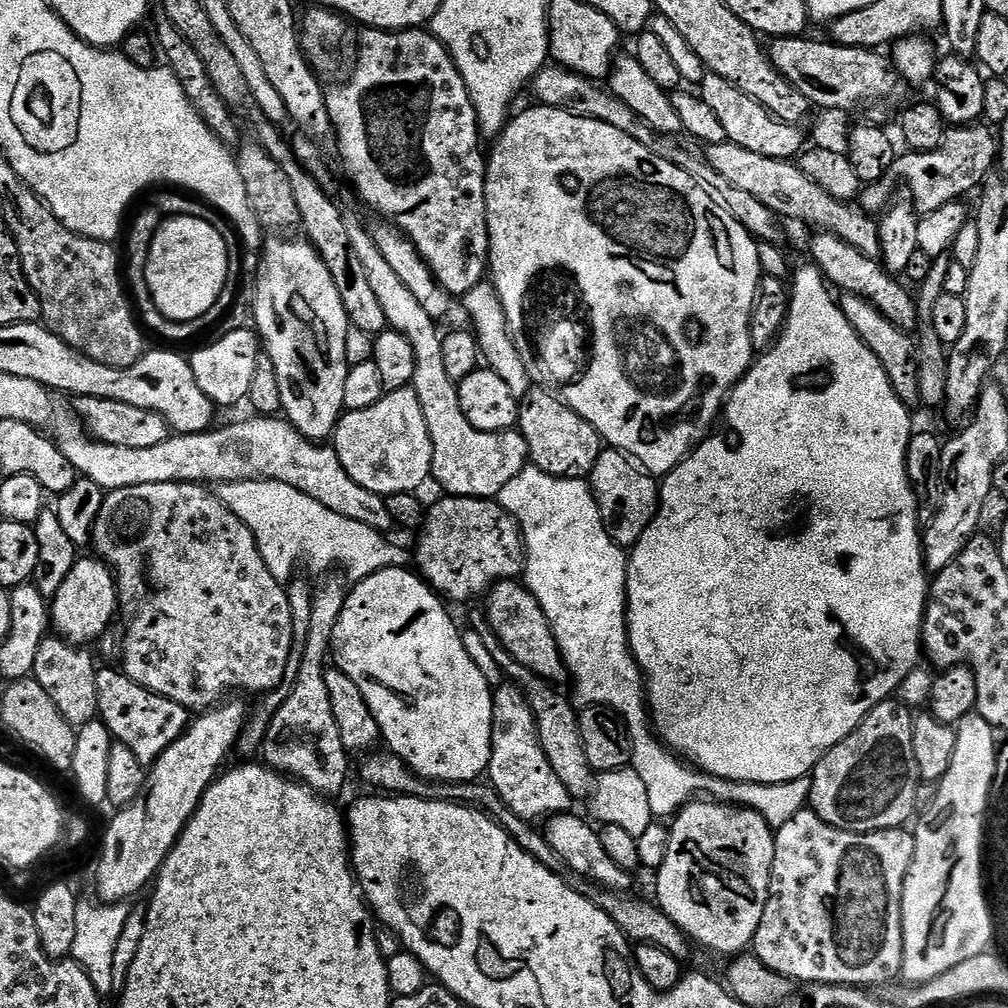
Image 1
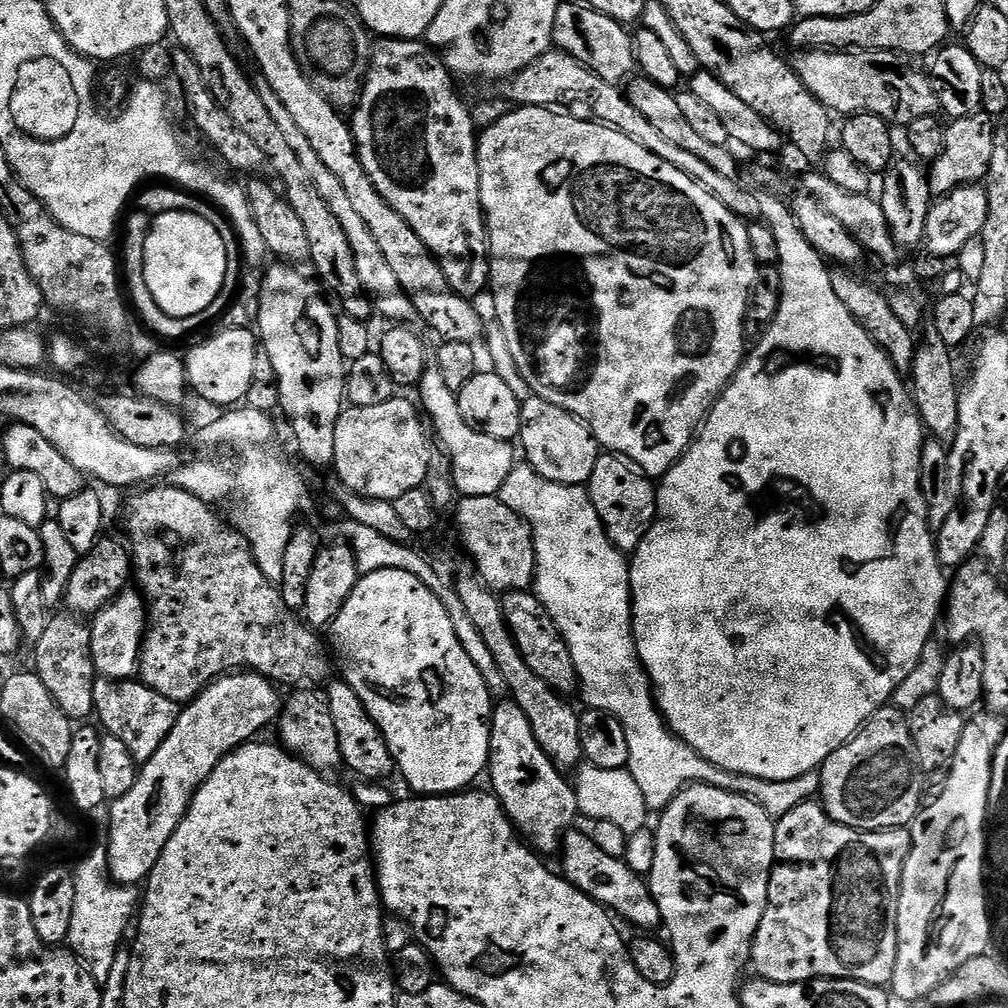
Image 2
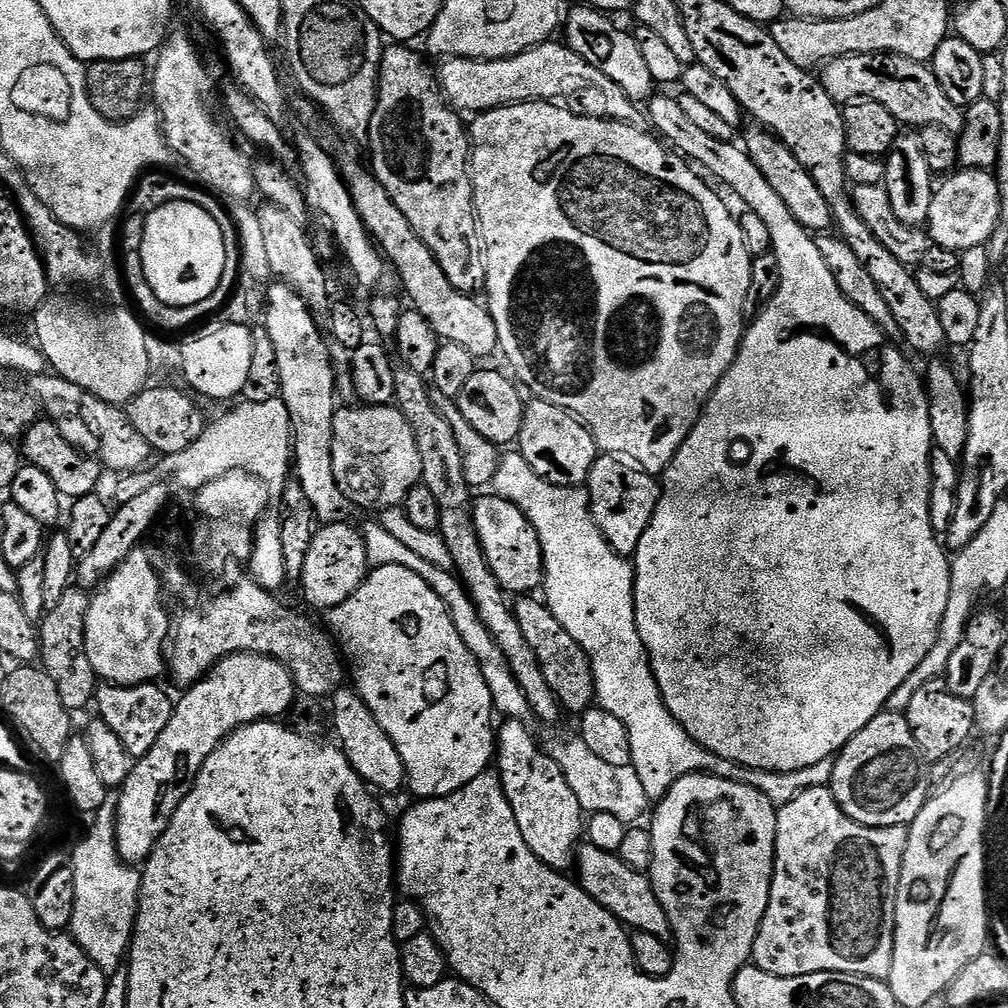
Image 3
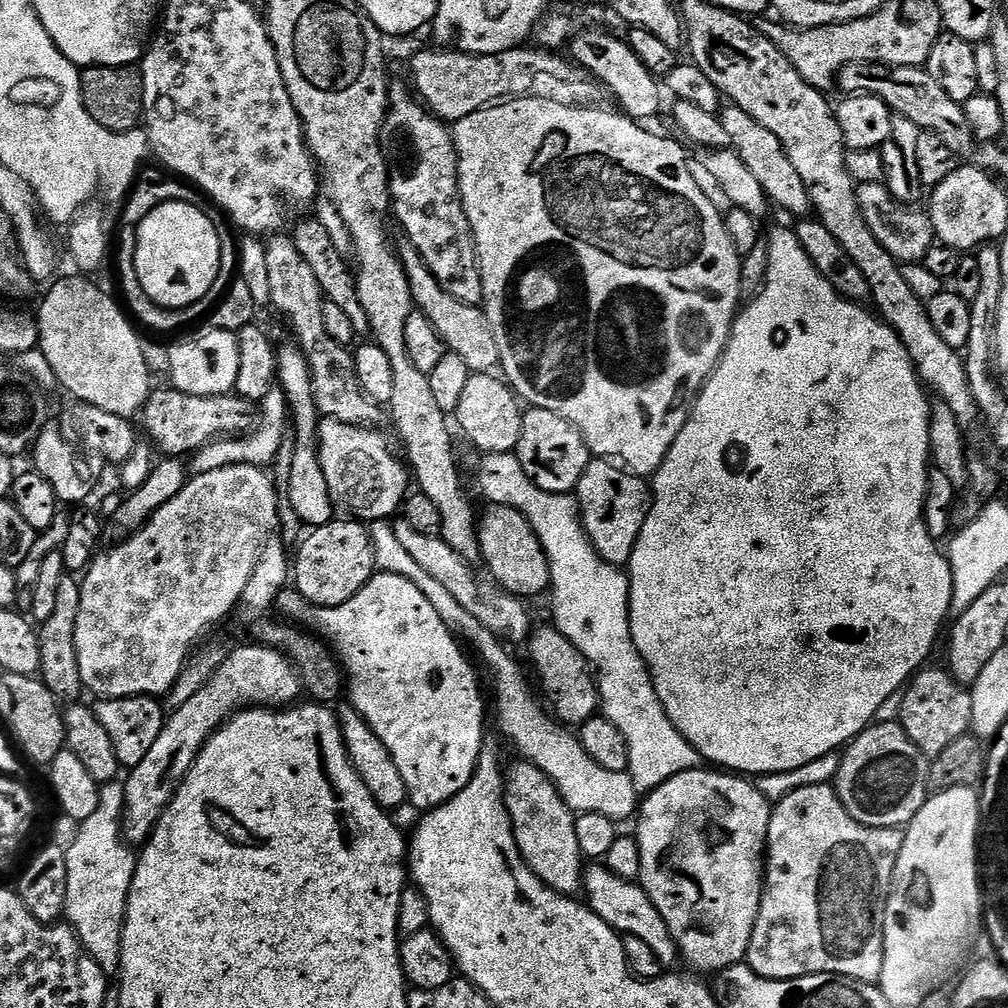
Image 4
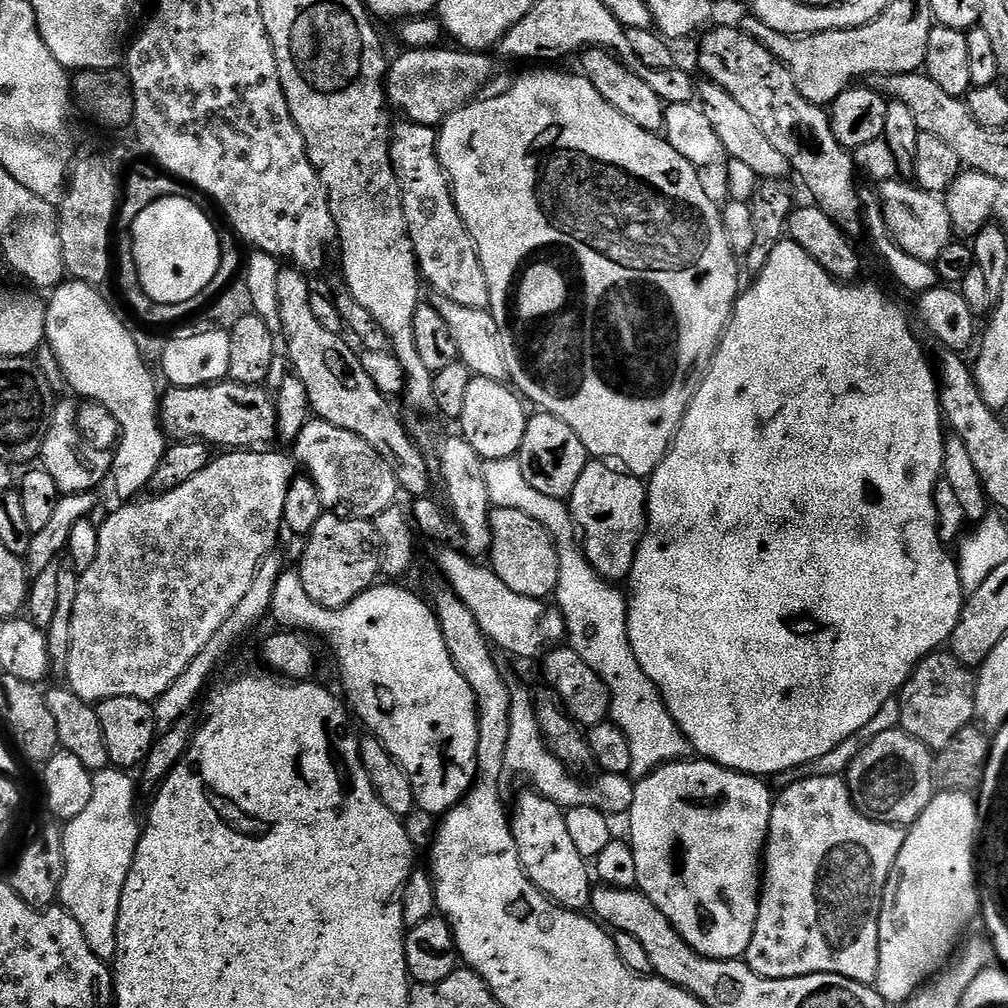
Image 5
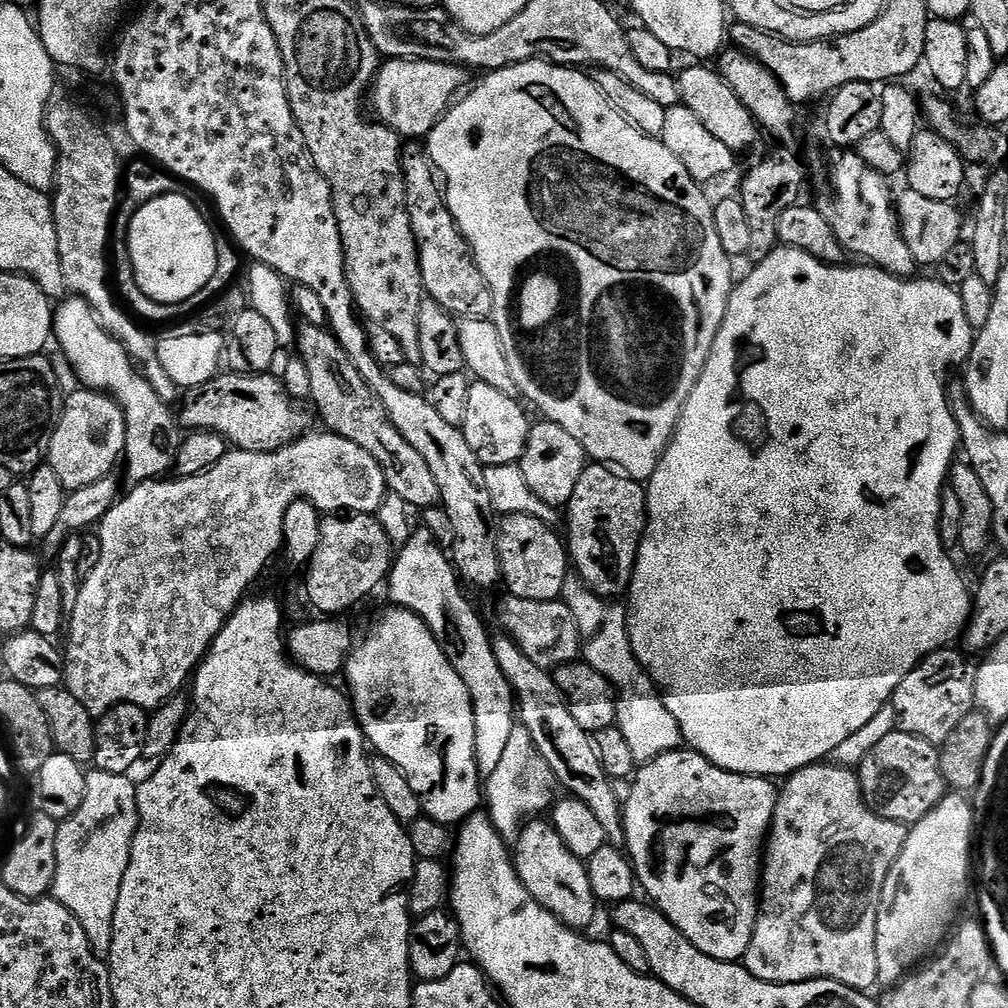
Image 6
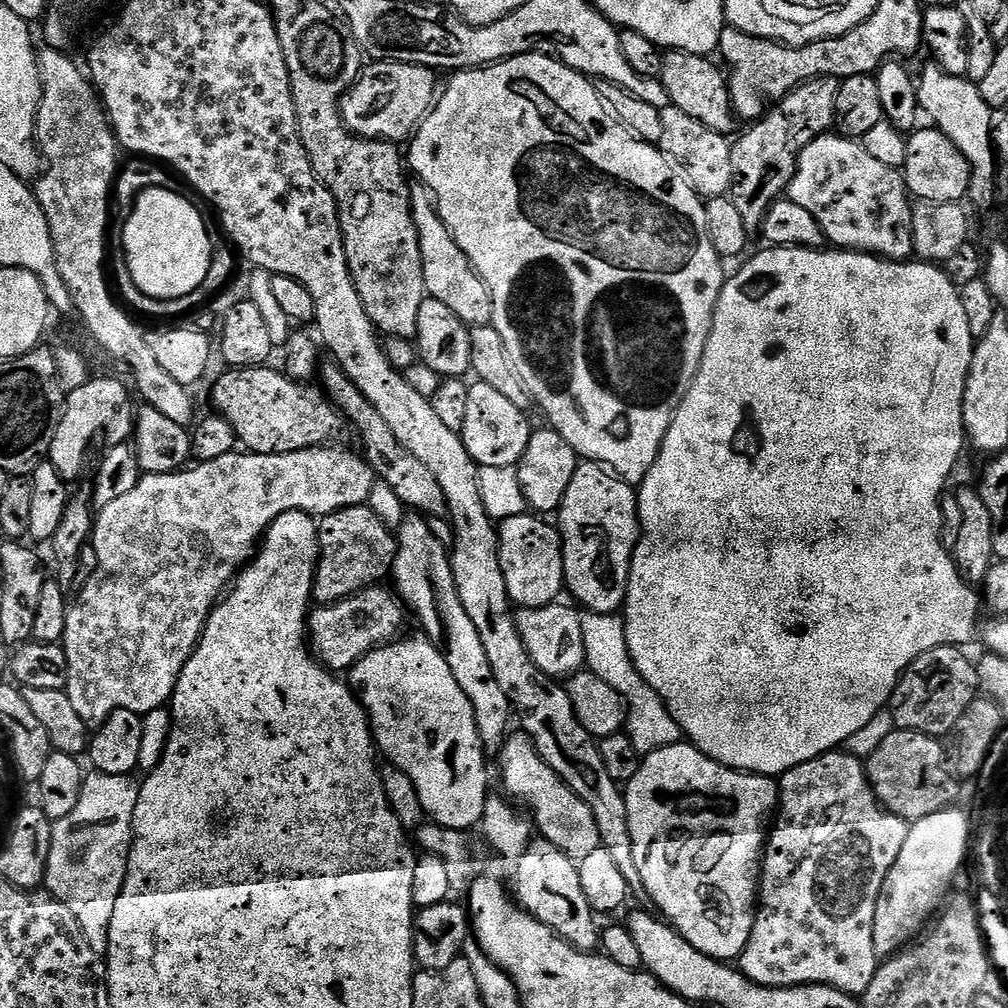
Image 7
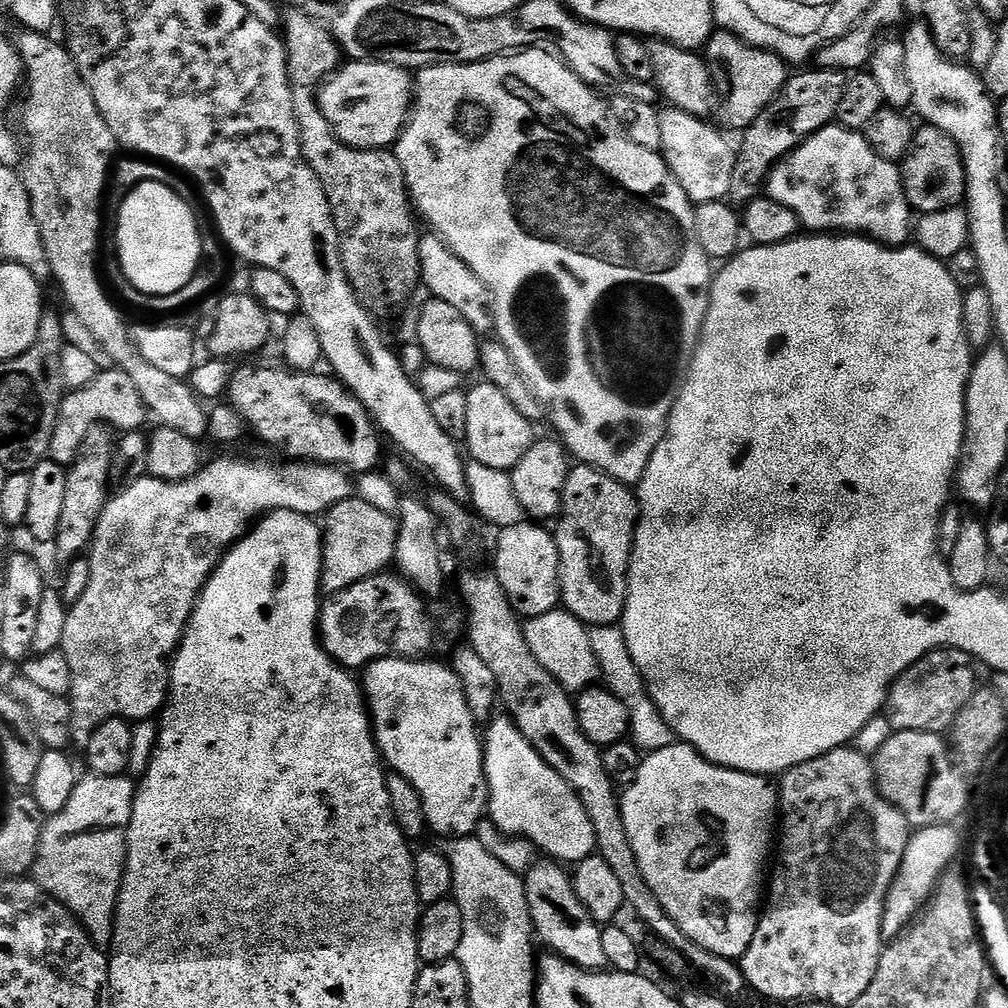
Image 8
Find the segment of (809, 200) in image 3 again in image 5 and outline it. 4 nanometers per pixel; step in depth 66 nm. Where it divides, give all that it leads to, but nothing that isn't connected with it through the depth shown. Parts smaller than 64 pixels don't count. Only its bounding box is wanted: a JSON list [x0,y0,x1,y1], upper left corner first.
[698,79,790,181]

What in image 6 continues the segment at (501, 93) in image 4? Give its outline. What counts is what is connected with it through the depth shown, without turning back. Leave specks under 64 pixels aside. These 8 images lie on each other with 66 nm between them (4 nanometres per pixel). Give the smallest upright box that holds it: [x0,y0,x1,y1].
[370,59,469,138]

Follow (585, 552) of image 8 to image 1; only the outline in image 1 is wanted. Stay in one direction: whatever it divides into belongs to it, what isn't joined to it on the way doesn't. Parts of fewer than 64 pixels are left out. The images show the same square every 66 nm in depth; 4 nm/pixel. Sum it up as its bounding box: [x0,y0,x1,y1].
[590,450,660,546]

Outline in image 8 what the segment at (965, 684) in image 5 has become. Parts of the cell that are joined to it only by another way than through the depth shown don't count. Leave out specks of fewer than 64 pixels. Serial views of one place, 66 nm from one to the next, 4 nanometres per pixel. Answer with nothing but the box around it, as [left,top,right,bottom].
[882,648,978,734]

